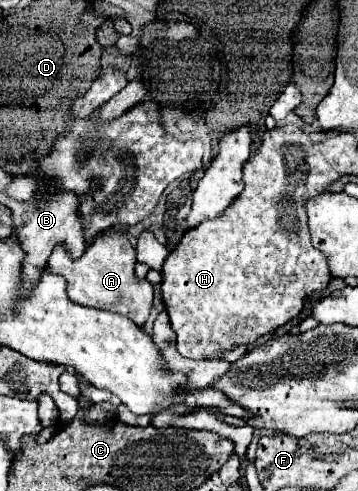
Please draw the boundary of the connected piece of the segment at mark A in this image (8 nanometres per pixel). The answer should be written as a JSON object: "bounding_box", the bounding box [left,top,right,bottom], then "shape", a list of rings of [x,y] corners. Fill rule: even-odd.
{"bounding_box":[48,231,154,327],"shape":[[[114,231],[114,233],[102,233],[88,241],[88,247],[80,259],[74,259],[66,247],[58,245],[54,247],[48,267],[52,273],[58,273],[66,277],[68,281],[68,297],[76,305],[104,309],[112,313],[126,315],[132,319],[138,327],[144,327],[154,299],[152,285],[142,279],[138,281],[134,277],[134,247],[130,245],[126,233]]]}

